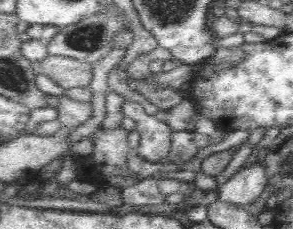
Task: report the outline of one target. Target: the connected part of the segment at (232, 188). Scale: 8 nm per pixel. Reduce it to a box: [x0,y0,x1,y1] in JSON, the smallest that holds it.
[218,154,267,207]

